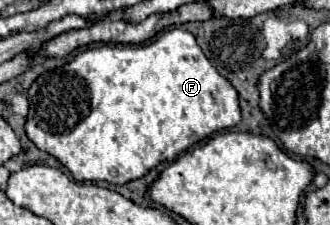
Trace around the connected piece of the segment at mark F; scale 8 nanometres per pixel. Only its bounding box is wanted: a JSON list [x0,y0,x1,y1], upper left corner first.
[27,29,241,185]

